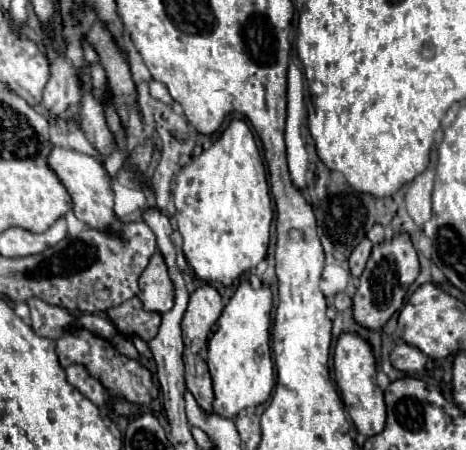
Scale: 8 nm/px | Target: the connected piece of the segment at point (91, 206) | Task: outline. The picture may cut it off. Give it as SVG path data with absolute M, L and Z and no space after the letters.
M53 146L47 162L57 172L59 180L63 182L67 192L71 194L75 216L81 222L85 222L87 226L91 226L93 230L107 232L109 226L117 220L117 216L113 212L113 188L111 188L111 182L107 178L103 164L93 156L87 156L87 154L81 154L75 150L65 150L59 146Z

